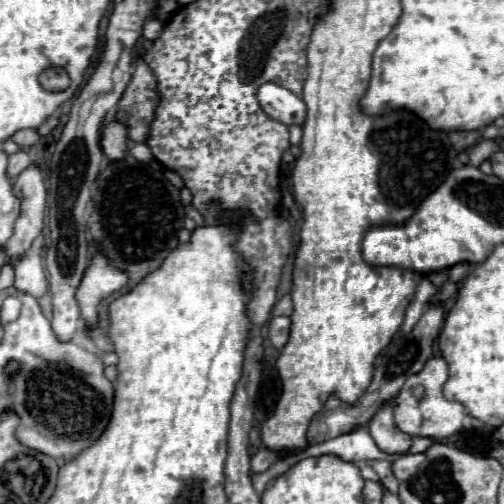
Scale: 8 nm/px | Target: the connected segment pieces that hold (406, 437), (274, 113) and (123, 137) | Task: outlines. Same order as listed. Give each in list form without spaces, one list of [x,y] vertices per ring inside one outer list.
[[[387,399],[381,403],[373,419],[369,421],[369,433],[375,439],[377,447],[385,453],[405,453],[413,439],[409,433],[403,433],[397,429],[393,421],[393,401]]]
[[[263,83],[257,89],[257,99],[261,109],[275,121],[283,125],[303,125],[305,103],[301,97],[277,83]]]
[[[117,121],[109,123],[101,137],[101,147],[109,159],[123,159],[127,153],[127,129]]]

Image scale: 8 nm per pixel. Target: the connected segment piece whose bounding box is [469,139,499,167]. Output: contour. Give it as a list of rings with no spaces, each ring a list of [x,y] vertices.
[[[481,141],[481,143],[477,143],[475,147],[473,147],[473,151],[469,153],[469,159],[471,159],[471,165],[475,165],[475,167],[479,167],[493,151],[497,151],[499,147],[497,147],[497,143],[495,141]]]

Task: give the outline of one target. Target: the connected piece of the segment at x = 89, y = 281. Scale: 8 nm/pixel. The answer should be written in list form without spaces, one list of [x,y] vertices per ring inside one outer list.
[[[103,255],[93,257],[93,265],[87,269],[79,289],[77,289],[77,301],[81,305],[83,319],[87,327],[97,325],[97,305],[101,297],[107,297],[121,287],[127,285],[127,275],[117,271],[113,265],[109,265],[109,259]]]

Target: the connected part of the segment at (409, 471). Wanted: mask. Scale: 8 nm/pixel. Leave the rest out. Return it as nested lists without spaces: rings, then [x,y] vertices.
[[[423,453],[419,455],[407,455],[407,457],[401,457],[393,463],[393,475],[399,479],[399,481],[407,481],[407,477],[413,477],[415,471],[417,471],[417,465],[425,459]]]

